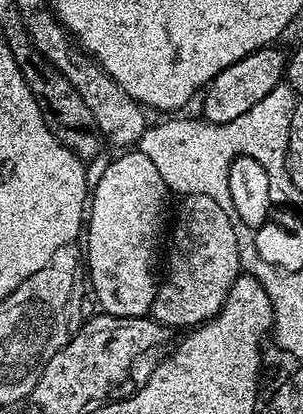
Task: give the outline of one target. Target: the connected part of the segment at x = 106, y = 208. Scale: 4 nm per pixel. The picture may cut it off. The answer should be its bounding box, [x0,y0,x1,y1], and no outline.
[85,152,169,318]

